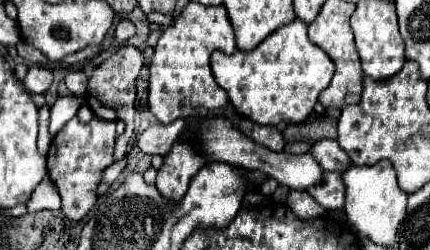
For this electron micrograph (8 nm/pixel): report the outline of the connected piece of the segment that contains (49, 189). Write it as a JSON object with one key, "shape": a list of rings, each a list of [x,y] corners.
{"shape":[[[43,177],[43,183],[35,187],[31,199],[27,201],[27,211],[39,209],[61,209],[61,197],[55,189],[55,183],[49,177]]]}

